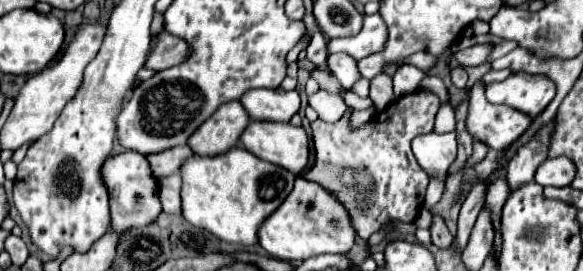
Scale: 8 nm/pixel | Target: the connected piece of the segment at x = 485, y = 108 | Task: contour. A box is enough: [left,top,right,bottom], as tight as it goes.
[466,80,532,150]

